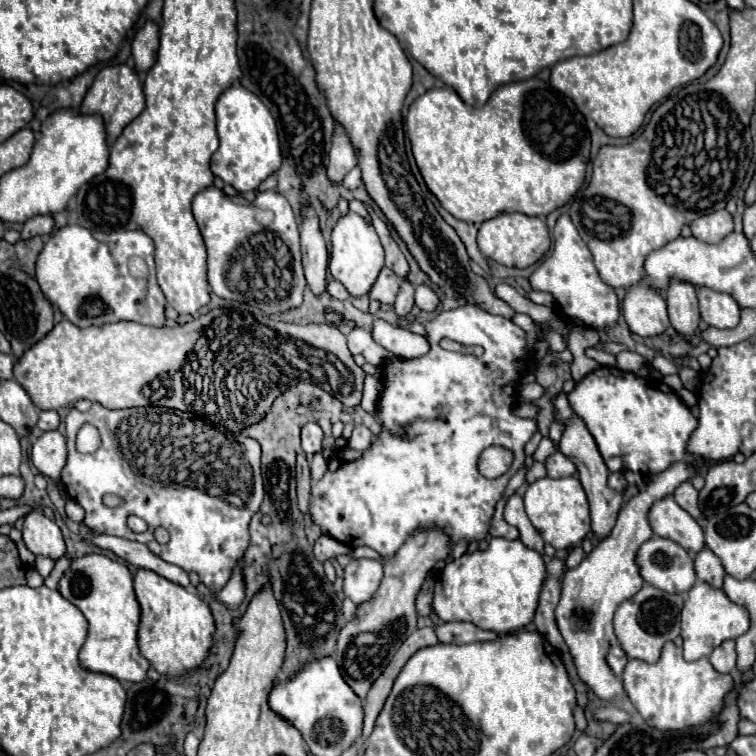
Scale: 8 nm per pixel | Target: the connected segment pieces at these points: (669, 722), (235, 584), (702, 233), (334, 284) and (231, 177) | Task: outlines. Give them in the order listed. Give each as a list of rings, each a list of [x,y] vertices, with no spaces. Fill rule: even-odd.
[[[666,643],[658,663],[644,663],[632,659],[624,669],[624,689],[642,715],[642,719],[656,727],[658,731],[678,731],[684,727],[698,727],[722,711],[724,695],[732,691],[732,675],[722,675],[714,671],[706,657],[698,661],[684,661],[682,649],[674,643]]]
[[[240,563],[236,565],[234,575],[230,577],[228,585],[220,593],[216,593],[216,597],[222,603],[226,603],[228,607],[238,607],[242,603],[242,599],[244,599],[244,583],[242,583],[242,573],[240,573]]]
[[[712,211],[708,215],[702,215],[700,219],[694,219],[690,223],[692,235],[706,243],[718,243],[722,237],[726,237],[734,229],[732,215],[724,211]]]
[[[332,277],[328,279],[328,285],[326,285],[326,291],[334,297],[334,299],[350,299],[350,295],[348,295],[348,291],[344,289],[344,285],[342,283],[338,283],[338,281],[334,281]]]
[[[240,83],[228,87],[216,101],[216,123],[220,147],[212,155],[210,171],[240,193],[256,191],[258,185],[270,177],[282,161],[278,129],[272,113],[264,103]]]

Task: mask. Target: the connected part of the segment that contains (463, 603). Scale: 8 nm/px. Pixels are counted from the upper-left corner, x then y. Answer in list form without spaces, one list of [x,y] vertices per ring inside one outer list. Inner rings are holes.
[[[490,539],[484,551],[464,553],[442,569],[436,579],[432,609],[442,621],[468,621],[500,635],[510,633],[534,619],[544,579],[546,567],[538,551],[528,549],[520,539]]]

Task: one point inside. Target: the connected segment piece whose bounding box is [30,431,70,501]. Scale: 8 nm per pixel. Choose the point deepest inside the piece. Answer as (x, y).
(49, 453)

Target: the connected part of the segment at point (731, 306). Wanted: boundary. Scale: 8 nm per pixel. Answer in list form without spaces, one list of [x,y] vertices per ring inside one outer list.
[[[710,287],[698,289],[700,315],[702,319],[718,329],[736,327],[740,321],[740,305],[732,299],[732,295],[724,295],[722,291],[712,291]]]

